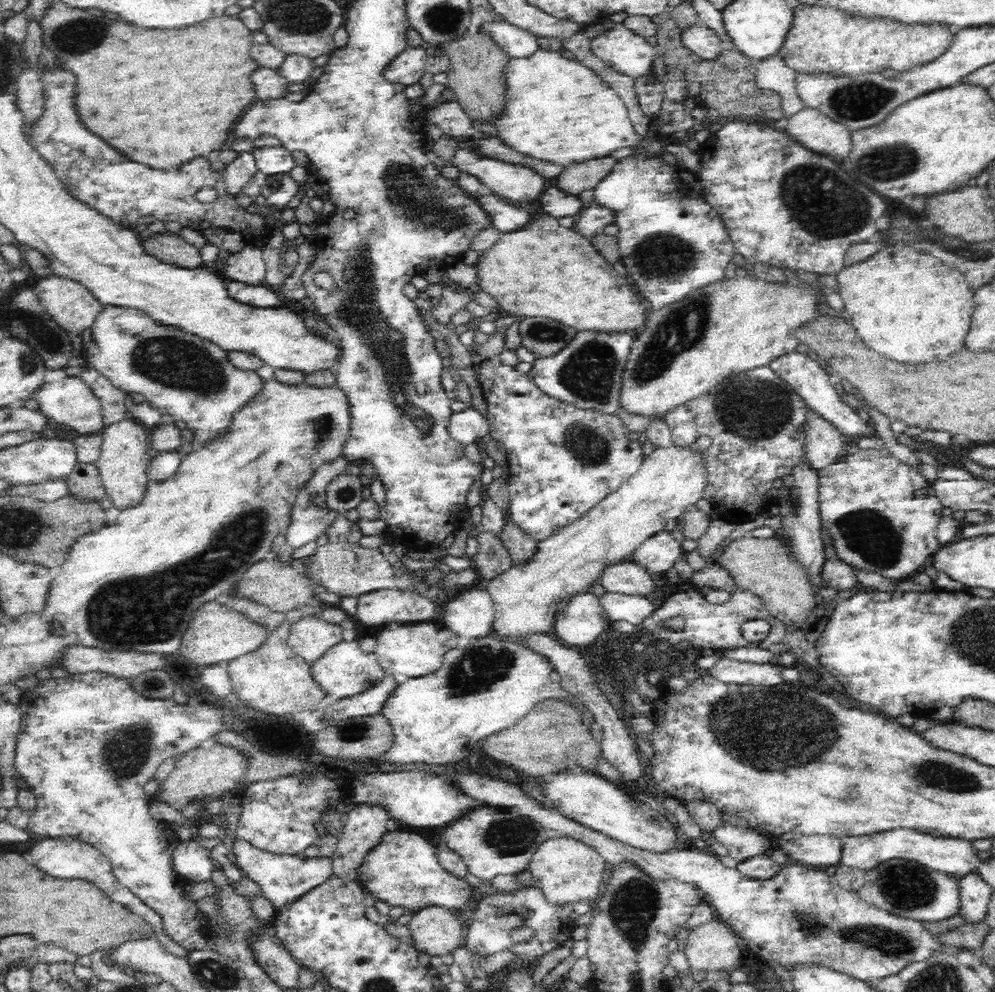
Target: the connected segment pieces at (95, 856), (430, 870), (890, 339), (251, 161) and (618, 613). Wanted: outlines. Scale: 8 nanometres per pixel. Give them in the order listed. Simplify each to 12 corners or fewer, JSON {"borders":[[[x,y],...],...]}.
{"borders":[[[74,837],[40,838],[30,862],[52,878],[91,882],[144,919],[170,954],[188,950],[163,918],[114,876],[110,861]],[[386,831],[357,880],[391,907],[460,908],[448,874],[414,832]],[[886,246],[843,268],[845,318],[888,360],[966,344],[962,272]],[[252,151],[219,166],[226,192],[241,194],[258,171]],[[599,596],[608,620],[637,626],[657,609],[648,597]]]}

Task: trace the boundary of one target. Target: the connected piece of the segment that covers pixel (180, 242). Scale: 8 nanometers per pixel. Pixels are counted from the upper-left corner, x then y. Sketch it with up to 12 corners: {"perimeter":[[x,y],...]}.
{"perimeter":[[179,234],[142,240],[146,254],[180,267],[203,267],[200,249]]}

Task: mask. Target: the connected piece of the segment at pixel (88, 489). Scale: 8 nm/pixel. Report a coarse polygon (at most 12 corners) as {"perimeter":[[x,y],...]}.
{"perimeter":[[78,463],[68,492],[100,500],[105,488],[95,463]]}

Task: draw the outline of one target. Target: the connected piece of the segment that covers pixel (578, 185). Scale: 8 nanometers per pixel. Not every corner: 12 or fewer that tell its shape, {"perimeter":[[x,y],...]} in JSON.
{"perimeter":[[606,155],[569,166],[556,187],[572,195],[594,187],[618,158]]}

